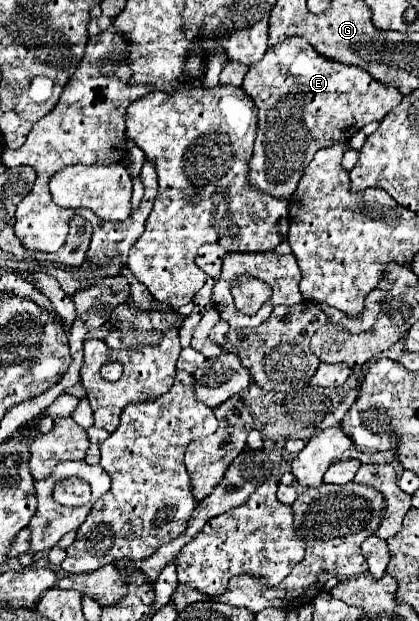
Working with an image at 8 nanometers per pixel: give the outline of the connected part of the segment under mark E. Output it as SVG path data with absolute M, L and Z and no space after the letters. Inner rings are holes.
M289 37L269 47L265 57L249 67L243 91L259 109L259 131L247 173L249 185L279 199L291 197L305 165L319 149L349 141L363 125L381 121L403 99L397 87L379 83L359 67L321 57L301 37Z

